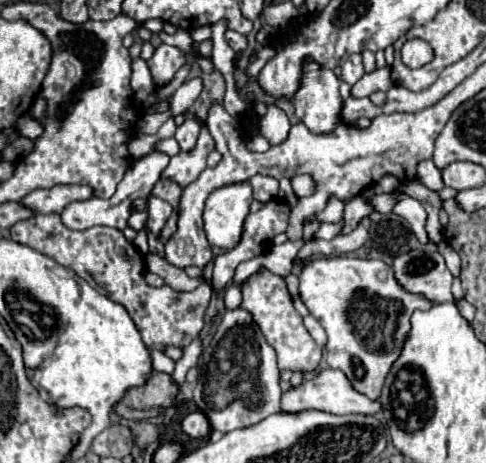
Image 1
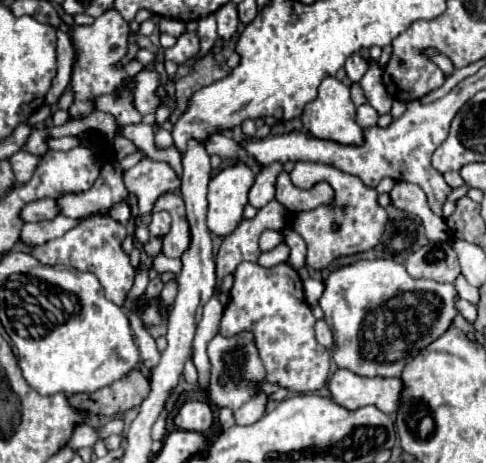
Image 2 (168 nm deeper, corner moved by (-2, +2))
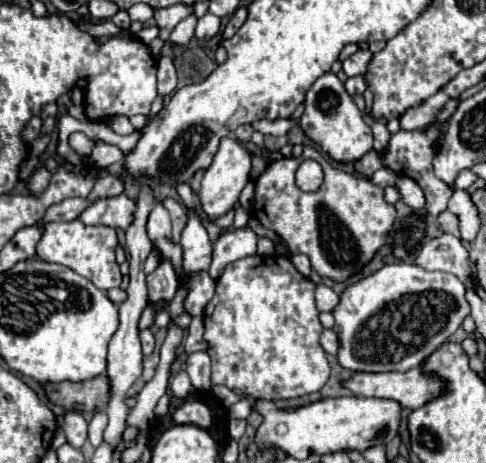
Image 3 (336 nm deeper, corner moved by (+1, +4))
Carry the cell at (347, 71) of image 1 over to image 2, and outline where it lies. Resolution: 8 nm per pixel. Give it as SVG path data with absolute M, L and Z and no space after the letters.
M352 54L352 56L346 60L344 70L346 70L346 74L348 74L348 78L350 78L352 82L358 82L358 80L364 76L364 72L368 70L368 64L366 64L366 60L364 60L360 54Z

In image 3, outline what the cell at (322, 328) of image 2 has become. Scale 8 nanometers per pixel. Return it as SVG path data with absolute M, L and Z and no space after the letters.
M325 330L323 334L321 334L321 346L323 346L323 350L327 352L327 354L337 354L337 350L339 350L339 342L337 342L337 334L333 332L333 330Z

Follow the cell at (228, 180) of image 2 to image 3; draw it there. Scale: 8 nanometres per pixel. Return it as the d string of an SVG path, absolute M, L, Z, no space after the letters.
M225 136L219 144L219 150L217 150L211 166L203 174L201 190L199 190L203 210L209 218L223 216L225 212L229 212L237 204L243 186L249 182L249 172L251 172L251 154L237 140Z

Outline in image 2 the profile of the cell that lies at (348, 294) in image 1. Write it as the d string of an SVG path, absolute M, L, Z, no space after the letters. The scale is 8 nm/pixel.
M358 260L330 272L324 280L324 292L318 300L324 322L332 328L334 348L332 358L338 368L346 368L366 378L394 378L400 376L406 362L410 362L422 348L446 332L458 310L454 308L456 290L452 284L438 284L434 280L414 280L406 268L394 260Z

